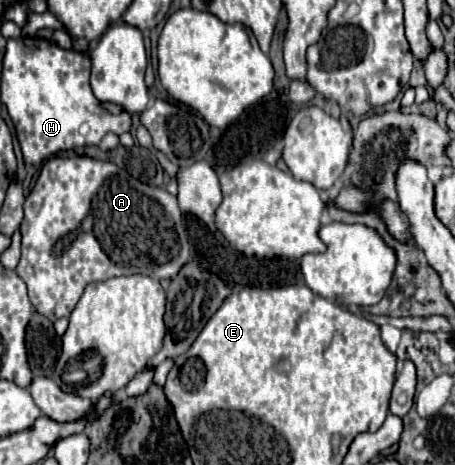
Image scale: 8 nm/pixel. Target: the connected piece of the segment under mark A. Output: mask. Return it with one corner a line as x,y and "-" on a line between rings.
52,156
46,160
46,164
40,170
40,176
32,188
32,192
26,198
24,204
24,222
20,226
20,234
22,234
22,258
20,264
16,268
16,274
26,282
28,286
28,298
32,302
32,306
36,308
36,312
42,312
48,320
56,320
62,316
70,316
70,312
74,310
74,306
78,304
86,284
96,282
96,280
108,280
114,276
130,276
130,274
146,274
154,280
160,278
172,278
178,274
178,268
182,268
182,264
188,262
188,252
190,252
190,244
188,244
188,236
184,230
184,220
182,220
182,212
178,208
178,200
176,196
172,196
166,188
158,188
158,186
150,186
144,184
136,178
132,178
126,170
118,168
112,162
106,160
96,160
90,156

